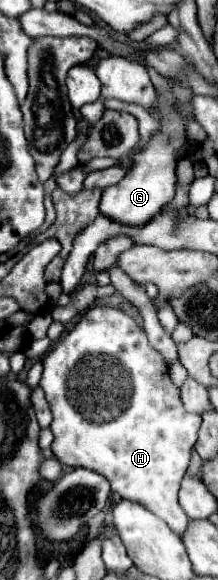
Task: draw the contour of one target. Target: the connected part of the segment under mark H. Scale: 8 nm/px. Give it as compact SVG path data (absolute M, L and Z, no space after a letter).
M94 305L90 307L82 317L80 321L68 331L64 333L54 345L52 349L48 351L48 355L42 359L42 365L44 365L44 373L42 373L42 379L40 379L40 387L44 389L46 393L46 401L52 409L52 433L54 433L54 443L52 443L52 451L56 455L56 459L62 463L62 465L68 465L68 467L86 467L86 469L94 469L98 473L102 473L104 477L108 477L110 481L110 487L112 487L112 493L118 493L120 497L126 497L130 501L140 501L142 505L146 505L154 515L158 515L160 519L164 519L168 523L168 527L174 531L174 533L182 533L188 525L188 517L186 513L182 511L182 507L178 505L178 489L180 489L180 481L186 473L186 467L190 463L190 451L196 443L196 433L200 429L200 421L202 417L194 415L194 413L186 413L182 401L180 401L180 391L172 385L170 377L168 377L168 367L166 363L162 361L160 353L156 353L150 345L148 345L148 337L146 333L136 325L136 321L132 317L128 317L124 311L120 309L114 309L114 307L102 307L102 305Z

